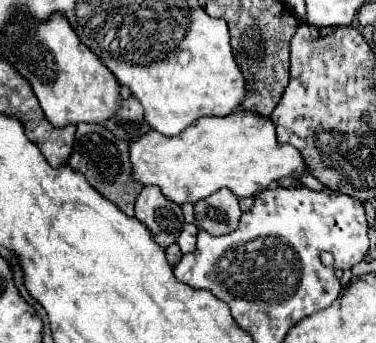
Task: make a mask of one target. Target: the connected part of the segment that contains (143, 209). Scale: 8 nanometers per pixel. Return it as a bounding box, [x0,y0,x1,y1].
[135,187,185,247]

